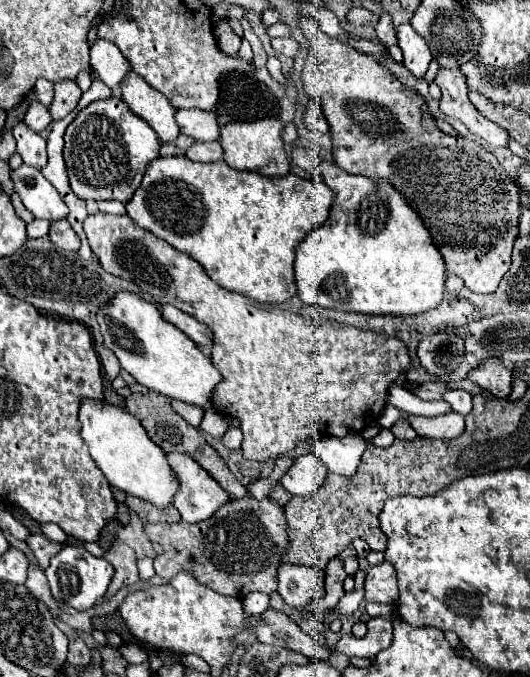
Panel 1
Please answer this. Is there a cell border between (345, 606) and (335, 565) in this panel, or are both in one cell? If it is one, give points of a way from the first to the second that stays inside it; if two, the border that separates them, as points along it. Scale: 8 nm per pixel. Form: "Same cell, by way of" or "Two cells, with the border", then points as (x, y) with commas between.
Two cells, with the border (326, 620), (324, 614), (332, 612), (338, 606), (345, 592)

